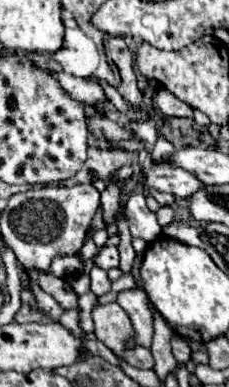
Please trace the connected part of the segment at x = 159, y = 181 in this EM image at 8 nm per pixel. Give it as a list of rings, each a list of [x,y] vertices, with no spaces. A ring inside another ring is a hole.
[[[157,163],[153,167],[147,167],[141,171],[141,175],[145,185],[185,199],[193,197],[197,191],[205,187],[191,171],[185,171],[183,167],[173,167],[169,163]]]

